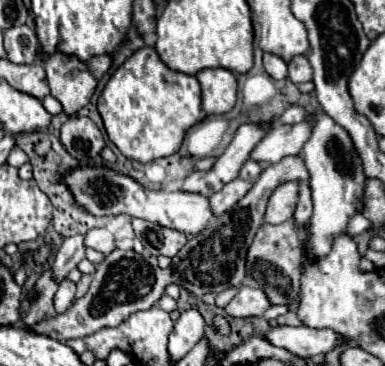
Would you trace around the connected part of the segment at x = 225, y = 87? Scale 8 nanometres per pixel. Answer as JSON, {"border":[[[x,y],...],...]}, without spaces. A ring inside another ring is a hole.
{"border":[[[202,69],[196,73],[202,85],[202,111],[206,115],[224,115],[236,103],[236,77],[228,69]]]}

